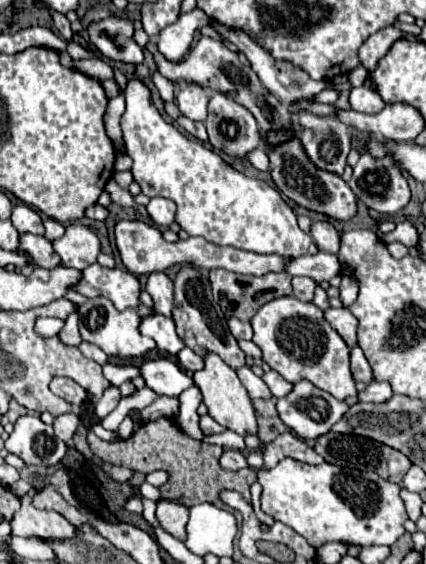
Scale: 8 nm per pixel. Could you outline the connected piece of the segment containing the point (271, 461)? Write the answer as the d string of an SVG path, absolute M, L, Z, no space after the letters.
M285 432L279 434L267 448L265 448L265 462L263 462L263 470L269 470L271 466L277 466L277 462L281 462L283 458L293 458L305 464L323 464L325 460L313 450L309 448L301 438Z

